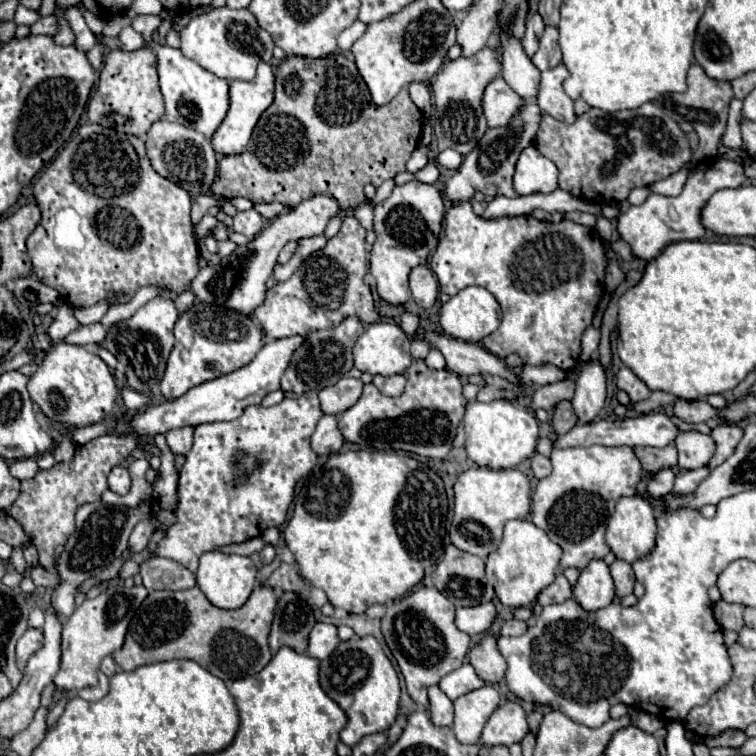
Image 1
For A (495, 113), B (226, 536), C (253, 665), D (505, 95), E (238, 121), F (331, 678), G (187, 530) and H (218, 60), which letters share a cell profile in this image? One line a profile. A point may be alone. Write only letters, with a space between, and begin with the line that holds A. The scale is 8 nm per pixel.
A D
B G
C
E
F
H

